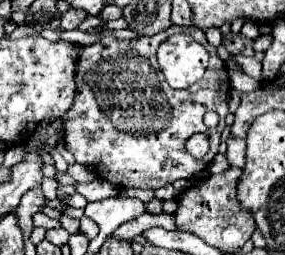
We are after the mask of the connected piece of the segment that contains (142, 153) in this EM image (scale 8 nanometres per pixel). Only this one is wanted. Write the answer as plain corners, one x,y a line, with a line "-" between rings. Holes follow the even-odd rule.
171,26
155,36
141,36
131,42
115,36
101,36
95,44
83,48
75,78
75,104
71,106
71,112
61,118
65,148
73,154
77,164
91,166
99,178
117,188
143,190
157,190
181,178
189,180
207,168
219,152
225,116
229,114
227,96
231,82
225,62
217,56
217,50
209,46
211,58
203,80
185,90
171,88
157,64
159,44
171,34
189,30
191,28
-
209,110
219,114
217,128
207,128
203,124
203,116
-
197,132
207,134
211,144
203,158
193,158
185,150
187,138

